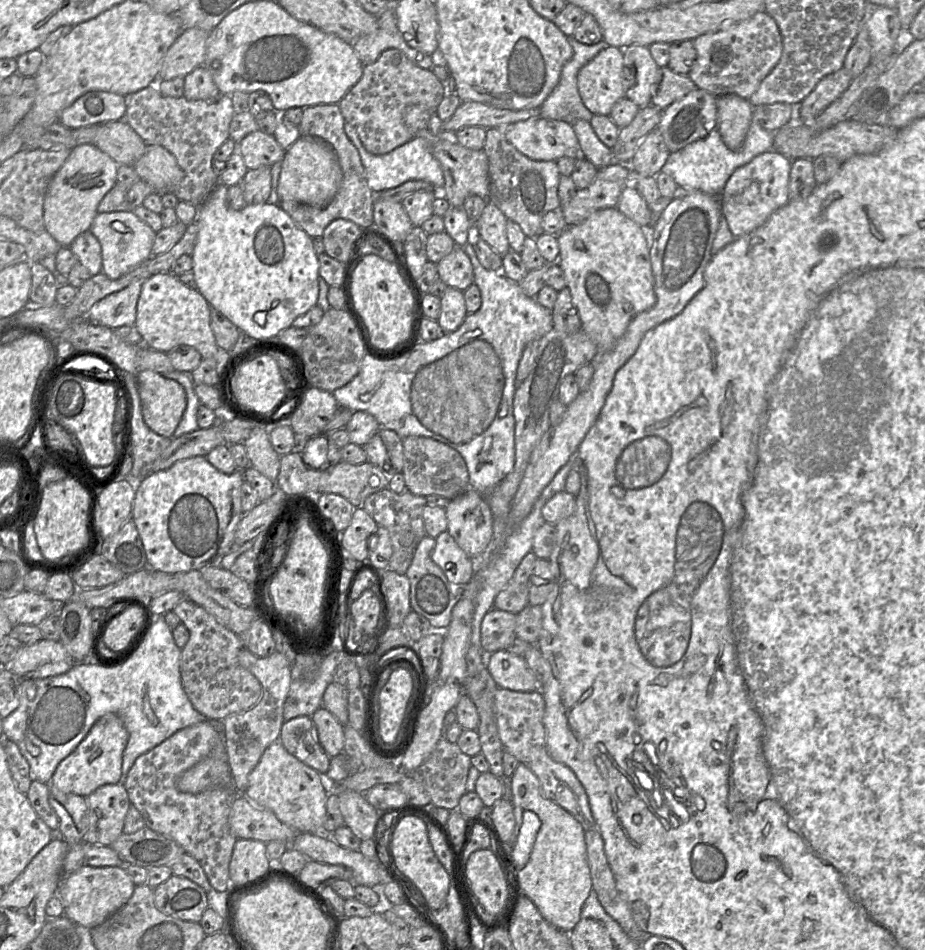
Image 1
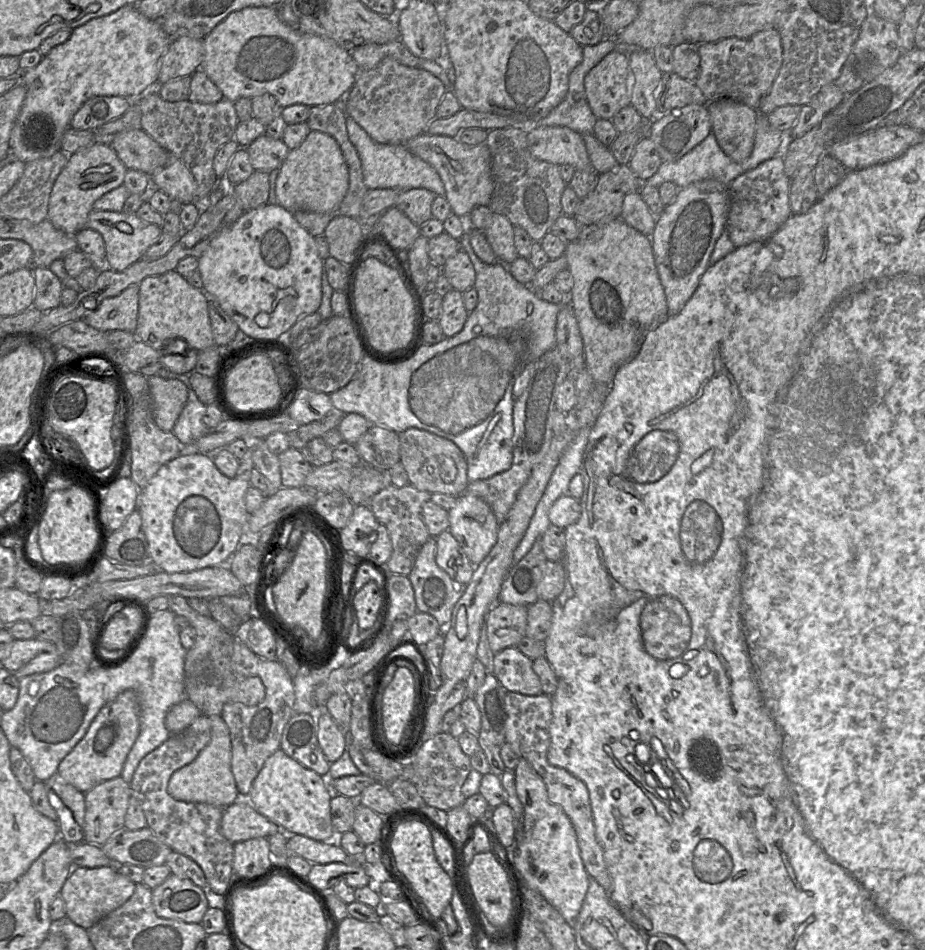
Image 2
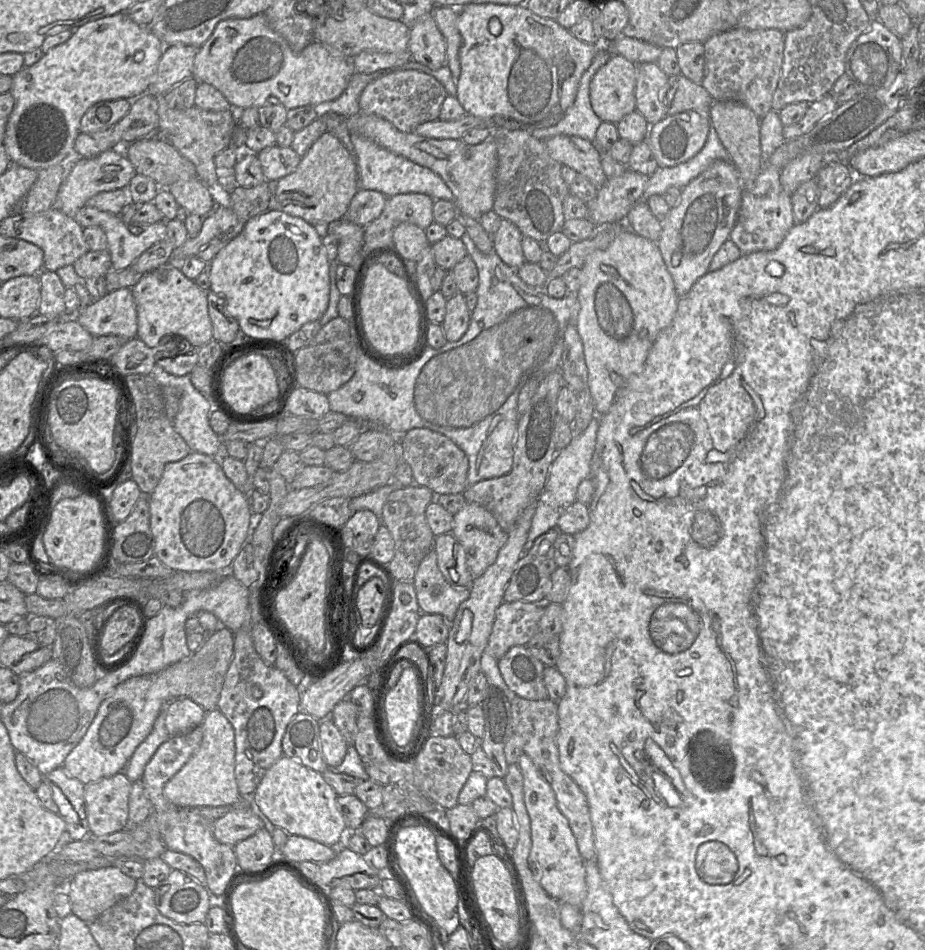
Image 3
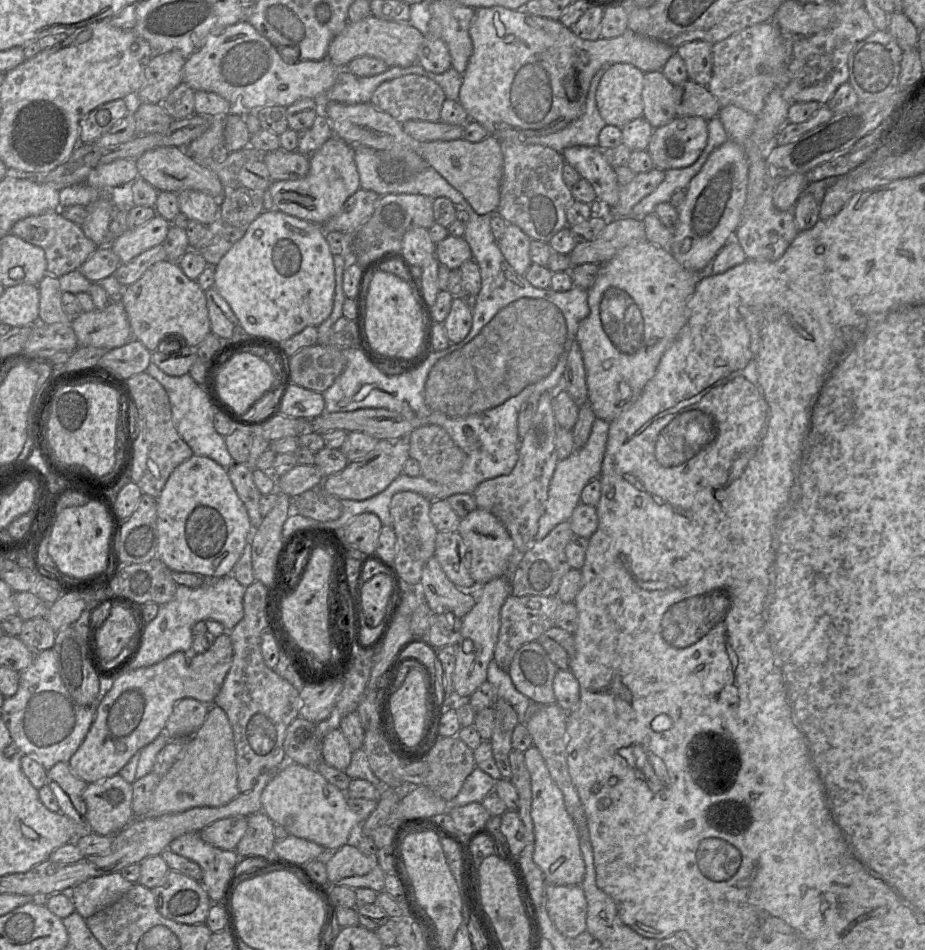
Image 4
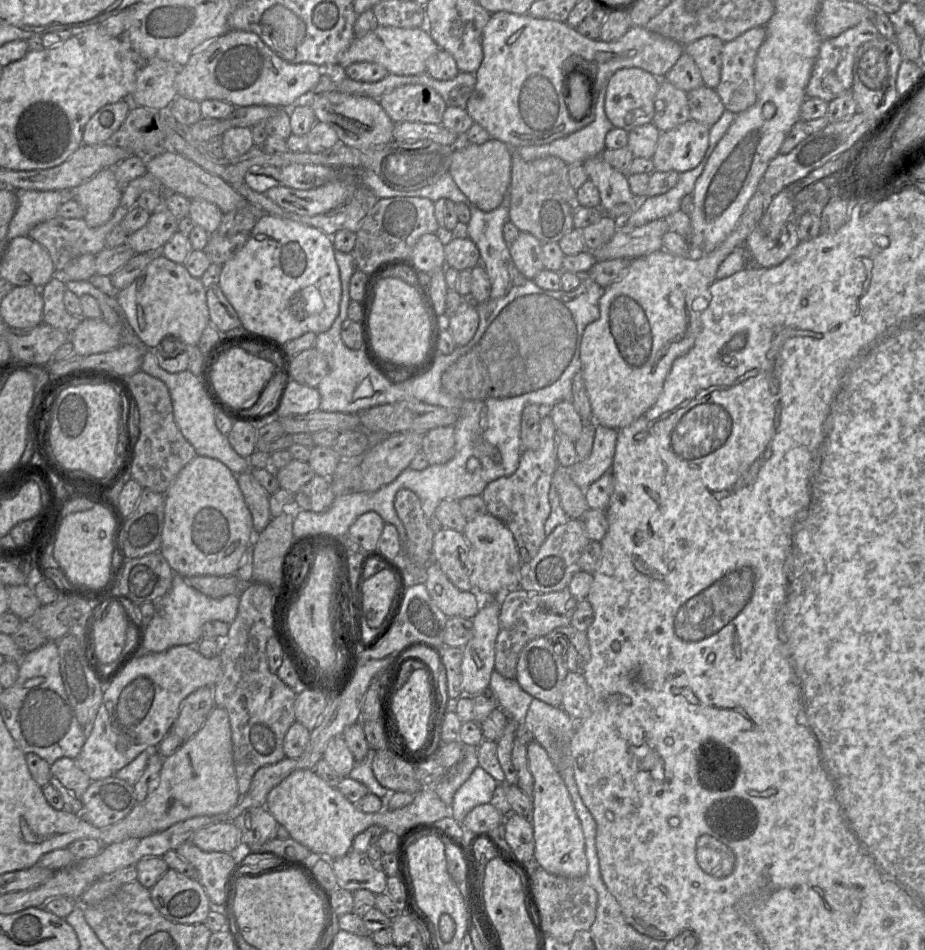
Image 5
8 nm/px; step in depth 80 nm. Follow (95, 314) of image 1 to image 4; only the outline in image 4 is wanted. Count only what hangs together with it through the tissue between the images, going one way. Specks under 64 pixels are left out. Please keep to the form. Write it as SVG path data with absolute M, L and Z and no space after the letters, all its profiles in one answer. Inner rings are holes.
M111 300L104 309L83 311L72 319L79 346L117 348L133 338L126 310L120 300Z

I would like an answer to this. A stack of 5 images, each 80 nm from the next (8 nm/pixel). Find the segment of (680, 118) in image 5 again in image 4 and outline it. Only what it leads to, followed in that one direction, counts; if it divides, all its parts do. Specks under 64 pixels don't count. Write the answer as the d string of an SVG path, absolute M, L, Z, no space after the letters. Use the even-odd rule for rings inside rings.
M662 71L644 73L643 118L653 128L664 126L677 117L675 101L675 86Z

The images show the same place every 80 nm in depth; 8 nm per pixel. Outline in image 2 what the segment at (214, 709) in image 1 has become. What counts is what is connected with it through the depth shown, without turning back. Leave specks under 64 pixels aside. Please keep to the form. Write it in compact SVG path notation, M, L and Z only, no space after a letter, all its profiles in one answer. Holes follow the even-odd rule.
M180 595L169 597L169 610L185 617L196 631L193 646L186 651L184 663L184 686L186 698L190 699L205 716L221 715L226 703L239 702L253 706L264 699L265 690L257 677L245 677L232 668L231 656L234 647L234 633L225 630L211 616L203 616Z

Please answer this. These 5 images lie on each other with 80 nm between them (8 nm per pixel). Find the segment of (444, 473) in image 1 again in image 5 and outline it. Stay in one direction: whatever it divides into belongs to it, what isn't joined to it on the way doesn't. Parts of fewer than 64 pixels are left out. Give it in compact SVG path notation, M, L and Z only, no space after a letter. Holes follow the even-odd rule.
M454 425L437 427L423 435L421 451L429 465L444 464L455 454Z

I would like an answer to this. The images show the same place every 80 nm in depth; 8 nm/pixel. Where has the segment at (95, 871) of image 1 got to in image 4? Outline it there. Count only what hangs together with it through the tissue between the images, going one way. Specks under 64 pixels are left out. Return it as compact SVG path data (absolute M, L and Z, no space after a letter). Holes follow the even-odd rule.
M115 872L90 878L73 887L69 894L75 911L86 919L122 897L132 885Z

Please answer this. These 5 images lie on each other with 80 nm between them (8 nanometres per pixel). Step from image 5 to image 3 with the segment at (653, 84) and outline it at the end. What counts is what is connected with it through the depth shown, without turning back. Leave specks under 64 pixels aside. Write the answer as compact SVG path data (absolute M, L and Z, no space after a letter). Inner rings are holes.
M612 55L590 81L592 109L602 121L617 124L625 115L636 110L635 90L636 65L623 56Z

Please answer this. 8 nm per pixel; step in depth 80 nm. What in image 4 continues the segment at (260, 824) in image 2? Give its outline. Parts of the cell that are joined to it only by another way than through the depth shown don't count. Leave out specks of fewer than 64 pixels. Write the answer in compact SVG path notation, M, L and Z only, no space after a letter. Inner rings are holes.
M235 816L217 820L199 833L206 843L216 848L235 850L247 828L247 817Z

